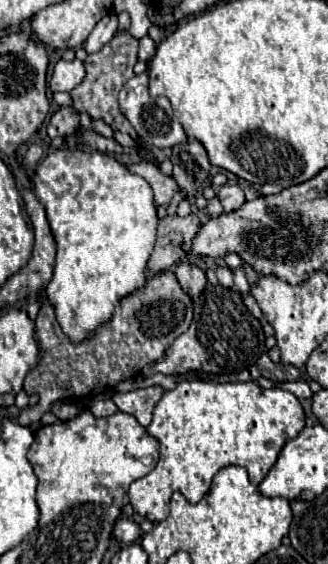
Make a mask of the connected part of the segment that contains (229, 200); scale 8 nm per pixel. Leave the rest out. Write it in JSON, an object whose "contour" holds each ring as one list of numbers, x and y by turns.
{"contour":[[222,185,218,191,218,199,220,199,224,211,236,211,246,201,244,191,236,185]]}

